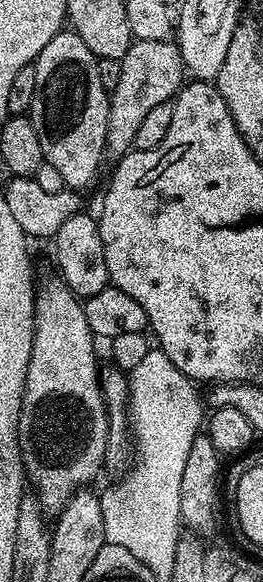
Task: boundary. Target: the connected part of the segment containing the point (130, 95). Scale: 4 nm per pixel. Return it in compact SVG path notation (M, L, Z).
M136 40L122 61L119 62L121 75L117 87L110 94L108 135L106 156L118 159L134 146L137 130L145 120L145 115L157 107L157 103L171 101L180 89L184 88L185 70L174 40L151 41Z

